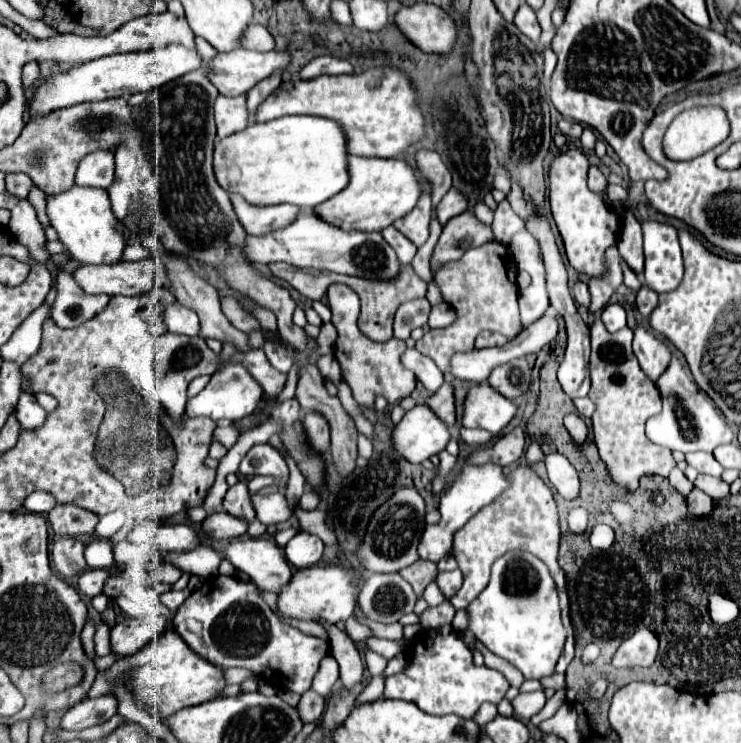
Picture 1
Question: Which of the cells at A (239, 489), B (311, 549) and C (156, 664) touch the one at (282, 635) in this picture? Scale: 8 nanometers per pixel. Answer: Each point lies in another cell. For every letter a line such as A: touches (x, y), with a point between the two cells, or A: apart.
A: apart
B: apart
C: touches (194, 651)

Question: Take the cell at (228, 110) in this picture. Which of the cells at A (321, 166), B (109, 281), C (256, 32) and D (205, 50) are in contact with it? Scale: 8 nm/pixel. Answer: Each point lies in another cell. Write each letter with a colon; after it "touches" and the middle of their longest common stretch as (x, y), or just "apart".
A: touches (234, 132)
B: apart
C: apart
D: apart

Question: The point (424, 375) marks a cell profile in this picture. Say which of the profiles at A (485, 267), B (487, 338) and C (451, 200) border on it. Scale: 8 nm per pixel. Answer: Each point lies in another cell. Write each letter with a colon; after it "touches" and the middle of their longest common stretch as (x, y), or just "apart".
A: touches (432, 361)
B: apart
C: apart

